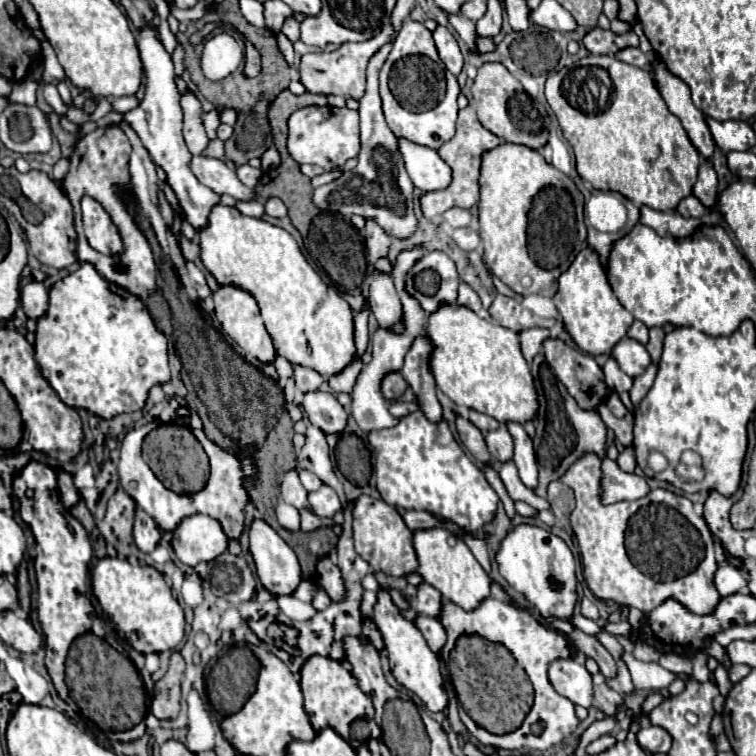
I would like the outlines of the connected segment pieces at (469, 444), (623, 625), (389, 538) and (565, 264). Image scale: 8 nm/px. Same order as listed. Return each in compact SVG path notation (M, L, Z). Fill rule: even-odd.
M457 417L457 431L459 431L459 439L471 451L471 455L483 465L491 465L491 455L483 439L483 433L469 419L463 419L463 417Z
M619 621L619 623L607 623L607 625L605 625L605 631L613 633L613 635L631 635L631 633L633 633L633 629L631 629L631 625L629 625L627 621Z
M361 495L353 509L353 533L355 551L375 569L391 577L407 577L417 569L417 555L413 551L413 531L403 523L395 507L387 505L383 499L373 499Z
M501 143L499 147L491 149L489 153L483 155L483 165L481 165L481 179L479 179L479 185L481 185L481 201L479 201L479 235L483 239L483 259L485 263L489 265L491 273L495 277L499 277L505 285L509 285L515 293L519 295L531 295L531 293L537 293L537 295L543 295L543 297L553 297L557 293L557 279L559 275L569 269L569 265L573 263L573 259L577 257L577 253L587 247L587 229L585 229L585 223L583 223L583 195L579 193L579 189L575 187L575 183L565 177L563 173L559 173L553 165L549 165L543 155L539 151L533 151L525 145L515 145L515 143ZM529 277L529 285L523 285L523 279Z

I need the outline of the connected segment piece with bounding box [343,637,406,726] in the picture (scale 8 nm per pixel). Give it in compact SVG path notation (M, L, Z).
M347 637L343 647L347 661L355 669L361 691L373 699L374 720L381 726L385 703L389 699L406 698L406 694L402 692L390 669L383 669L380 652L367 639Z

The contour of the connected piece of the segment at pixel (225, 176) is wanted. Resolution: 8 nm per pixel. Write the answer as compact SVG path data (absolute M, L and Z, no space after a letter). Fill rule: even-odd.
M197 155L191 161L191 169L195 177L213 189L217 195L231 195L237 201L255 201L257 195L251 187L245 187L239 179L235 169L229 169L219 159L209 159L205 155Z

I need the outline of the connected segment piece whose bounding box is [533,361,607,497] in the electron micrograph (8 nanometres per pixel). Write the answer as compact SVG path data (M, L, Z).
M541 363L539 369L539 387L543 395L543 403L539 409L537 417L537 435L533 439L535 445L535 455L539 463L539 487L535 489L537 495L545 497L547 495L547 485L551 481L559 481L561 475L587 453L595 453L601 459L607 455L605 451L605 441L607 441L607 427L601 421L599 413L595 411L583 411L575 399L567 393L567 389L555 379L553 371L547 367L547 363Z

